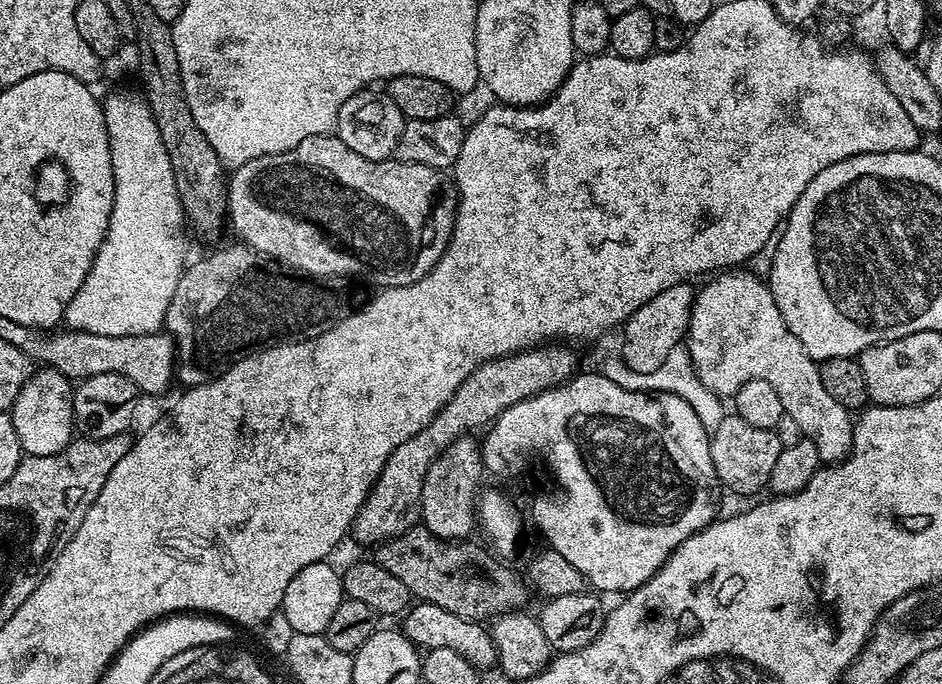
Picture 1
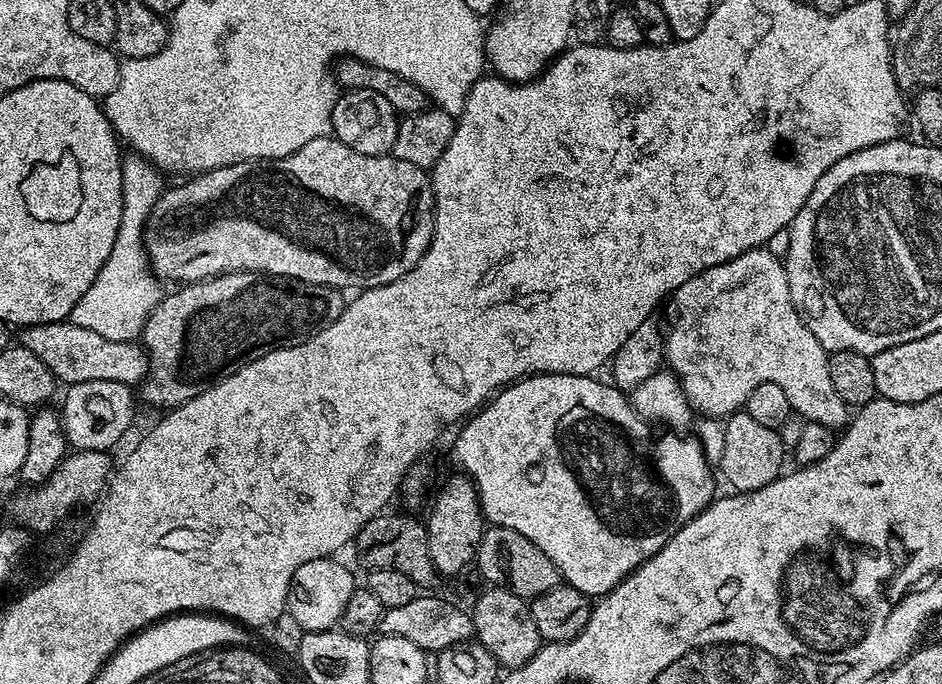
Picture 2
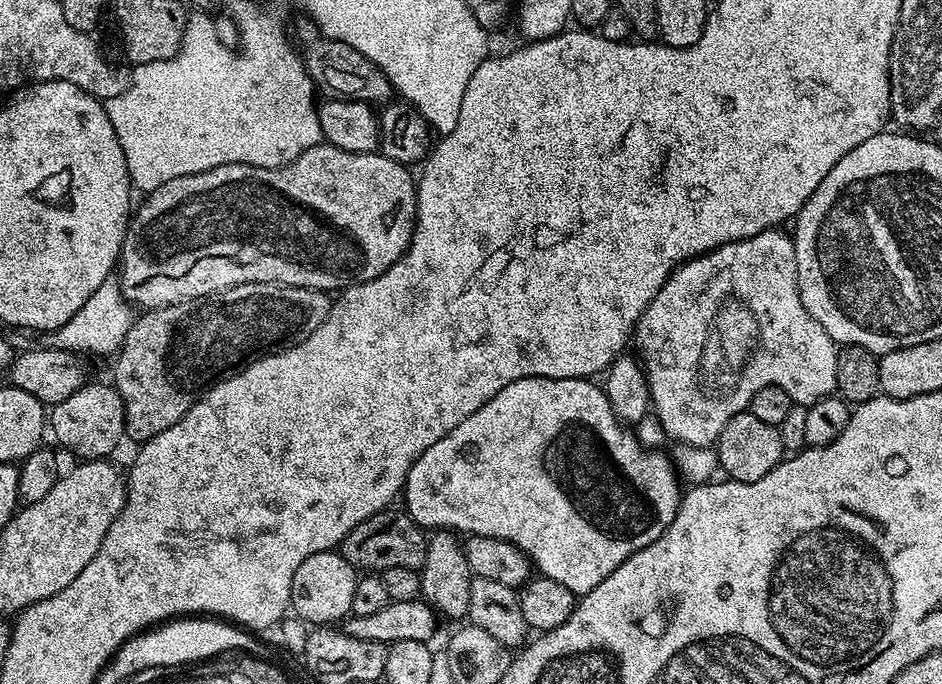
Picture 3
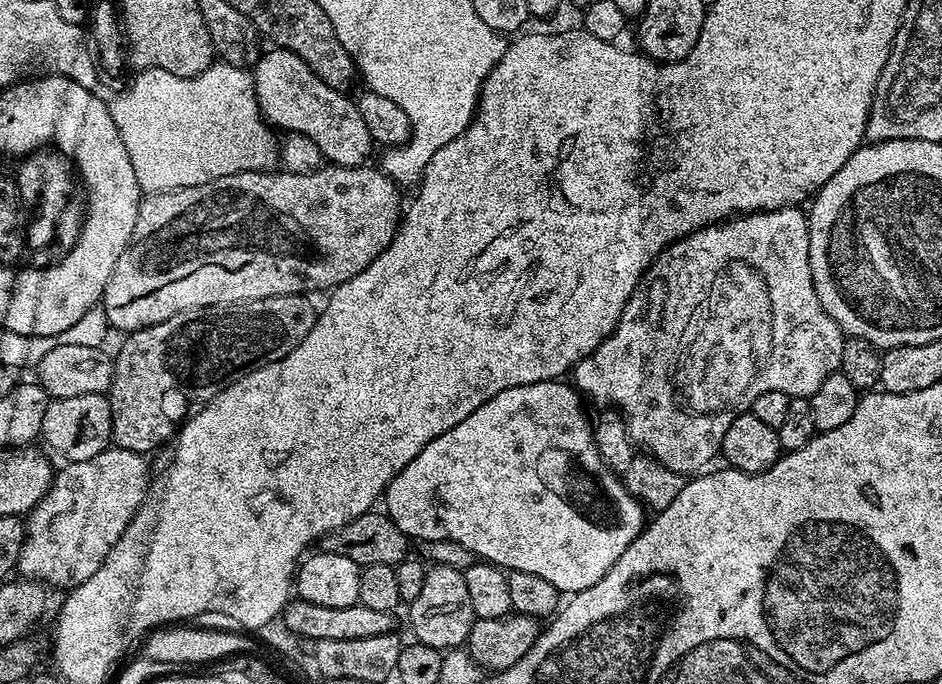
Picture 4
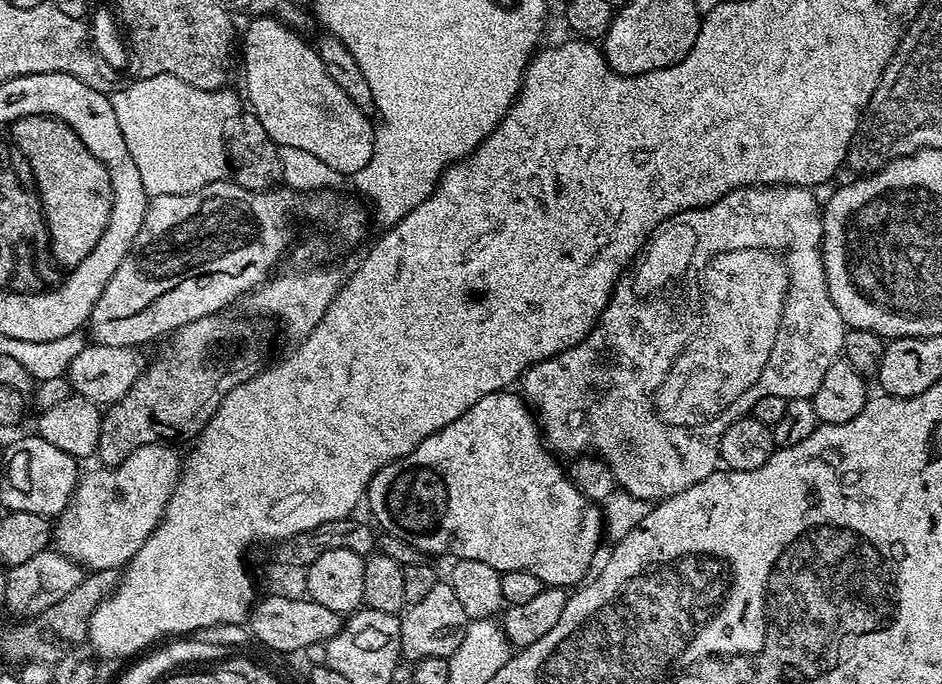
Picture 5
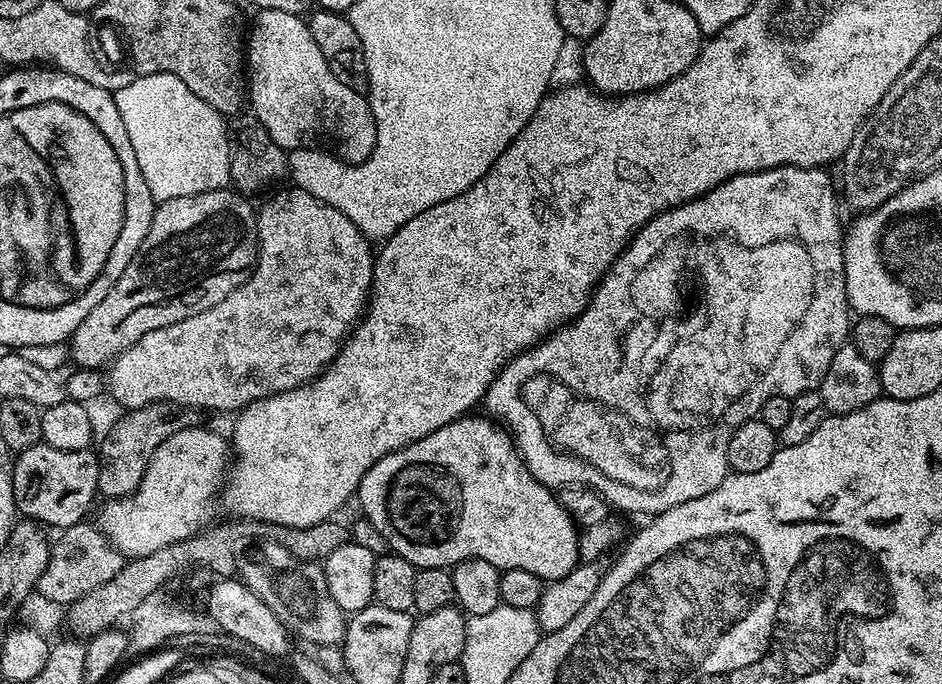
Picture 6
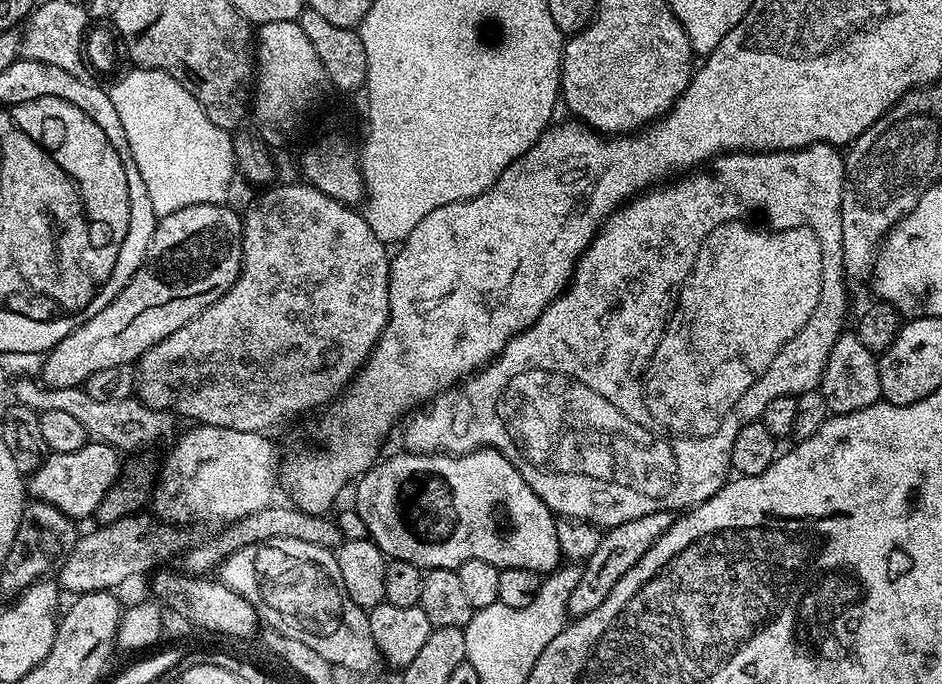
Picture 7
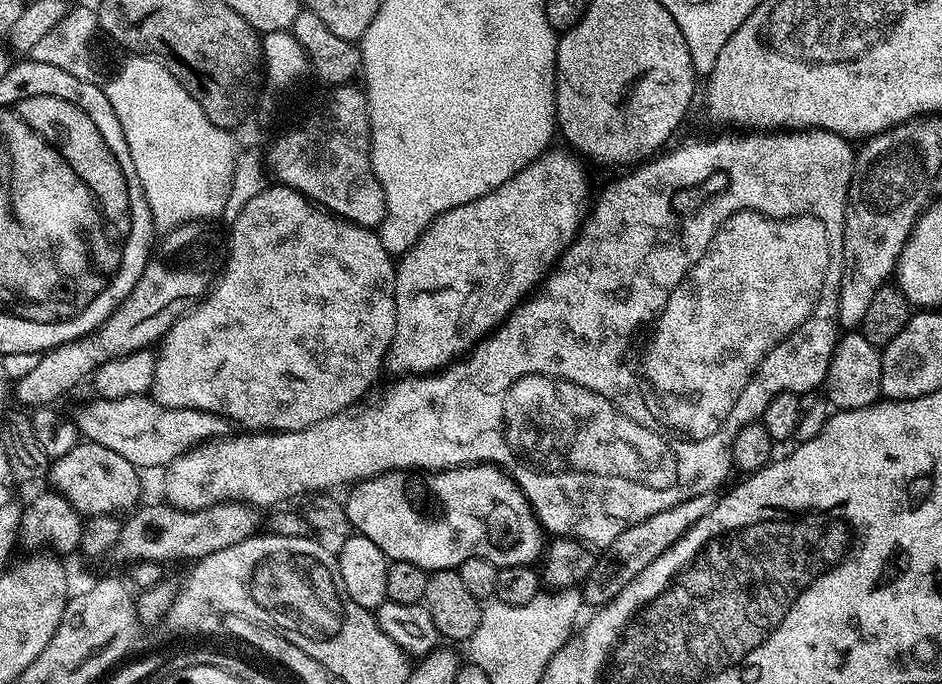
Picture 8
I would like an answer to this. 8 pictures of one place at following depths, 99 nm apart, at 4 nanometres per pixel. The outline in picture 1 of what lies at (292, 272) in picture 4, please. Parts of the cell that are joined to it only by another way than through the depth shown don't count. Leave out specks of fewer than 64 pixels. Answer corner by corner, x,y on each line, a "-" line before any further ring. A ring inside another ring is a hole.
335,134
314,136
299,142
293,149
282,153
270,153
268,156
256,157
246,162
231,173
228,180
228,217
230,228
236,231
235,239
243,242
256,252
261,252
271,260
278,260
289,268
296,269
307,275
317,278
336,278
332,276
361,276
372,284
380,284
381,289
401,288
413,284
423,278
434,265
442,258
448,249
452,237
452,227
456,221
456,194
455,183
448,180
439,168
422,166
421,164
407,164
405,160
389,158
387,160
371,160
362,158
362,154
354,154
346,142
342,142

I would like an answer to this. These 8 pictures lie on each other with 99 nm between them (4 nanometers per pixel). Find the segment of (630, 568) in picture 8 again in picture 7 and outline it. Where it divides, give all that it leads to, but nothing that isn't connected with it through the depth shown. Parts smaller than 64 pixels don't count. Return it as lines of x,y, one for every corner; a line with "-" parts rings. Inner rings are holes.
655,512
607,529
601,535
604,536
601,540
599,537
594,554
583,561
578,586
574,586
574,590
568,595
566,607
569,617
585,616
590,614
590,610
598,610
610,590
618,584
618,578
622,578
622,574
626,574
626,570
630,570
630,566
634,566
634,562
638,562
638,558
642,558
646,550
650,550
652,543
672,525
673,519
671,512

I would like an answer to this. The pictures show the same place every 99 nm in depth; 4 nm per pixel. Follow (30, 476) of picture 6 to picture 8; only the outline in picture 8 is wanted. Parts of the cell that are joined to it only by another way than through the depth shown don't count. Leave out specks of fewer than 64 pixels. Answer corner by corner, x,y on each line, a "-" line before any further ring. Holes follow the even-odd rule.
91,442
76,444
70,454
62,454
62,458
50,464
51,487
63,493
84,518
110,516
135,509
142,500
140,476
138,469
126,462
122,454
114,454
114,450

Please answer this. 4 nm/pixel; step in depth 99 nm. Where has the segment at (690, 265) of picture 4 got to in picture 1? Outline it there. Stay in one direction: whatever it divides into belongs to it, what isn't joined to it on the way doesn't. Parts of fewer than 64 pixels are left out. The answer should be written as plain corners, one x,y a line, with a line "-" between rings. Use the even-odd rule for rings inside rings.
724,270
713,275
708,282
704,289
701,287
697,291
686,333
686,347
702,384
722,398
732,398
746,378
770,382
770,386
778,390
778,398
782,398
784,414
796,419
798,426
802,426
804,439
812,440
814,446
818,446
821,461
829,465
845,459
852,450
853,413
844,408
842,402
836,401
826,391
826,386
822,386
820,364
812,360
802,342
790,334
782,318
782,310
778,310
778,302
774,302
774,294
767,283
751,270

